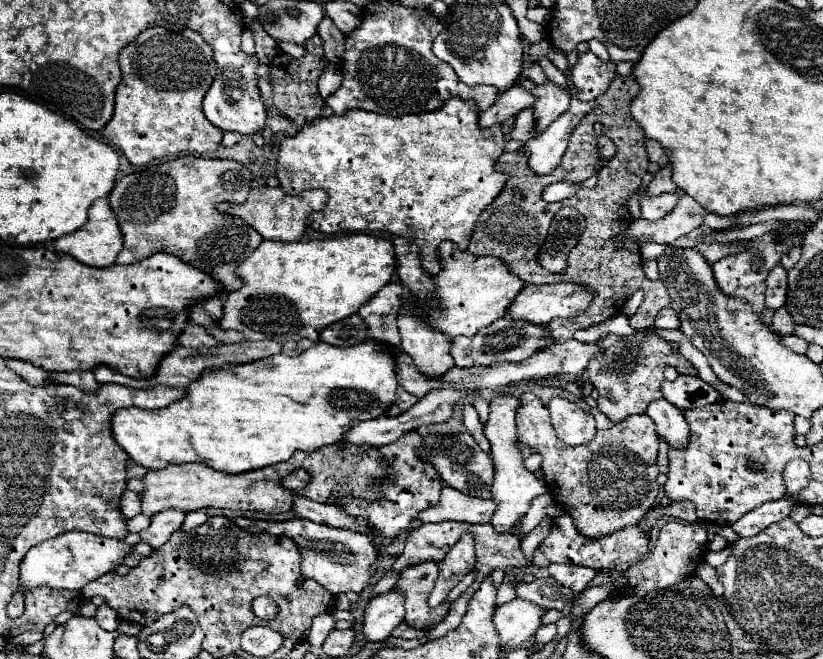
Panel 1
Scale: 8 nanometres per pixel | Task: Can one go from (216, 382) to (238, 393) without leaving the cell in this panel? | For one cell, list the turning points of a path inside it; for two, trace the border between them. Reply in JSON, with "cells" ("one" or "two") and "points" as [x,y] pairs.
{"cells":"one","points":[[229,385]]}

